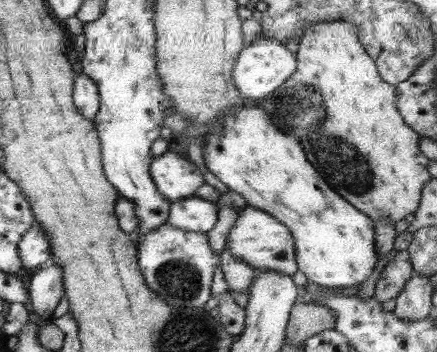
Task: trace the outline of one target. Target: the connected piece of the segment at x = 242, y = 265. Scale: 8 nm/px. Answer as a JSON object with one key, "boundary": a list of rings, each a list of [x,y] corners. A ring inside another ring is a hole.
{"boundary":[[[227,246],[220,254],[220,265],[230,291],[248,294],[248,288],[256,277],[256,268],[233,256]]]}

